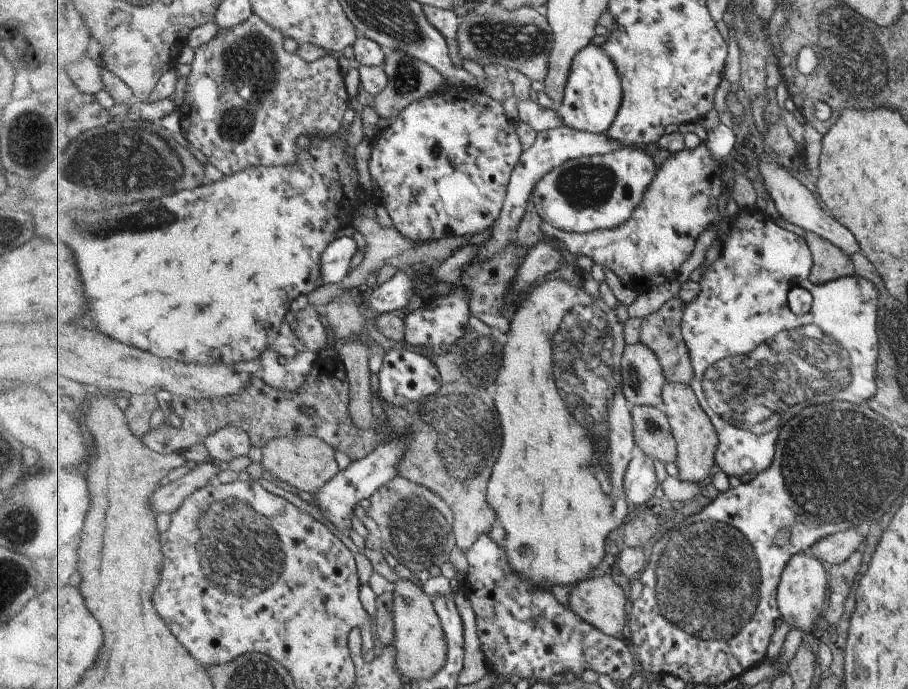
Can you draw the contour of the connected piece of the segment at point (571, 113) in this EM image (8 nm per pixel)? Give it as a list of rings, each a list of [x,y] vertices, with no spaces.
[[[587,45],[575,57],[564,99],[561,106],[556,107],[557,112],[567,127],[597,134],[605,133],[618,117],[624,97],[623,85],[618,66],[615,66],[607,51],[601,45]]]

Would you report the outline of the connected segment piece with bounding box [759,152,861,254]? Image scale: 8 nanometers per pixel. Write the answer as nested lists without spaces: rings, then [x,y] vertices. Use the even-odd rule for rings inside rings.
[[[769,152],[766,157],[760,156],[759,158],[759,171],[764,179],[765,188],[774,201],[780,217],[800,226],[805,231],[811,231],[820,237],[826,238],[831,244],[839,247],[839,250],[847,254],[859,253],[861,247],[857,246],[851,231],[848,228],[843,228],[838,219],[829,216],[827,211],[823,211],[823,208],[815,200],[815,194],[809,188],[805,188],[773,152]]]

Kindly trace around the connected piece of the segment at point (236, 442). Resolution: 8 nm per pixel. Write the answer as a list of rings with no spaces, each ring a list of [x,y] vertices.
[[[223,426],[221,429],[211,432],[204,440],[213,460],[231,462],[237,456],[249,454],[253,438],[251,434],[242,427]]]

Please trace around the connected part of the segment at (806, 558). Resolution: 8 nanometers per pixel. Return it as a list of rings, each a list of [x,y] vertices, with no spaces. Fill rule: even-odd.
[[[811,552],[796,554],[789,561],[778,588],[778,603],[782,612],[782,619],[787,621],[792,629],[801,629],[809,638],[817,624],[815,620],[819,618],[819,614],[825,606],[823,566]]]

